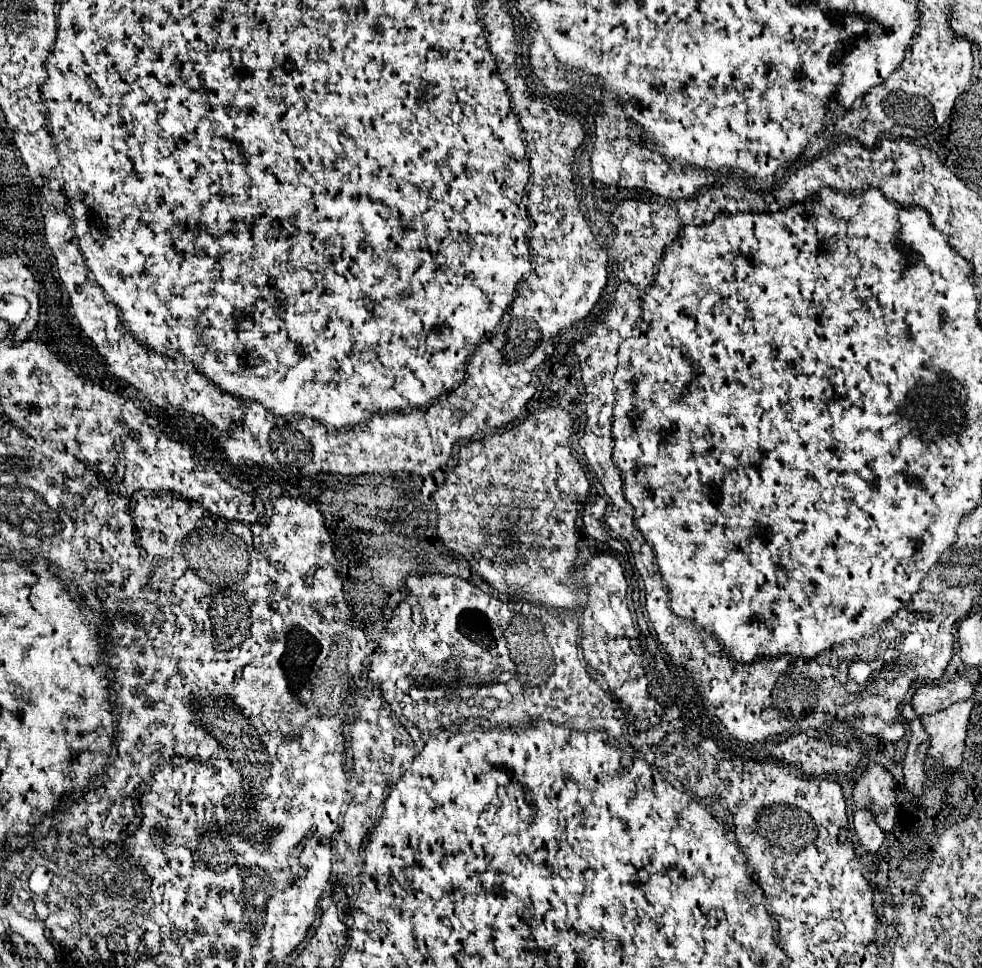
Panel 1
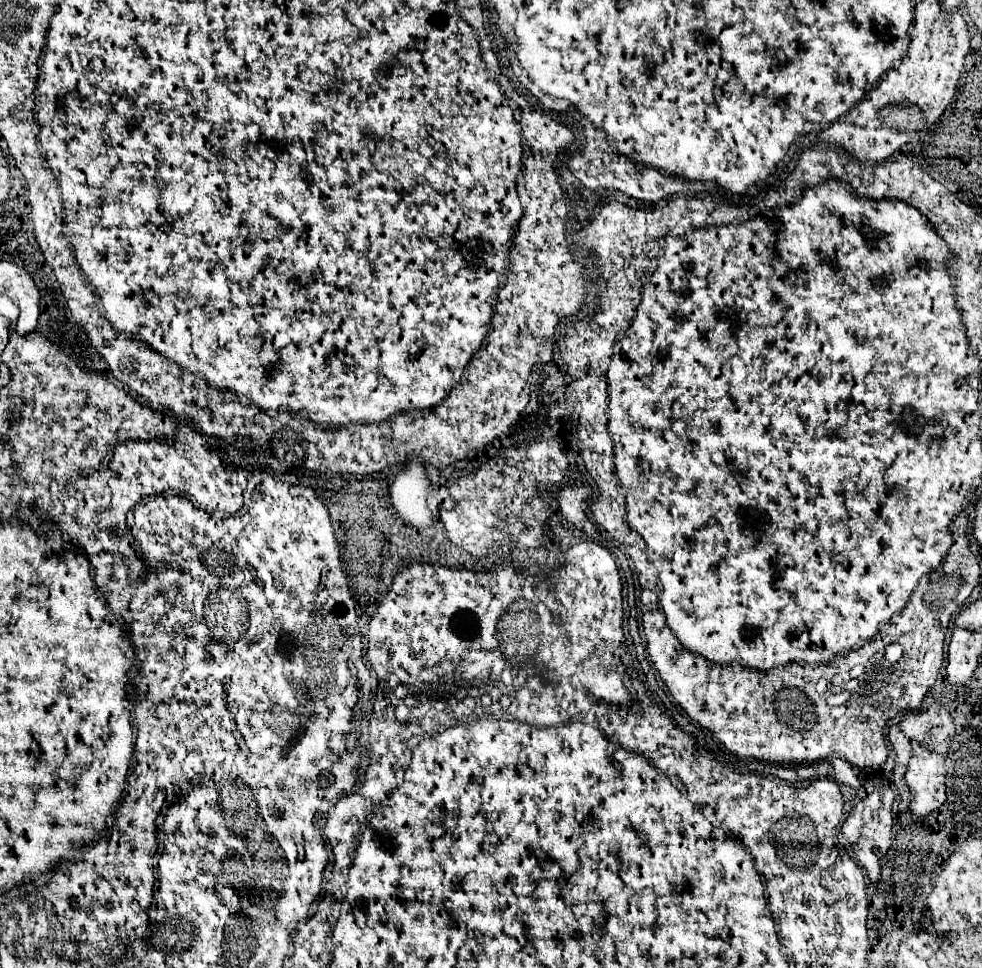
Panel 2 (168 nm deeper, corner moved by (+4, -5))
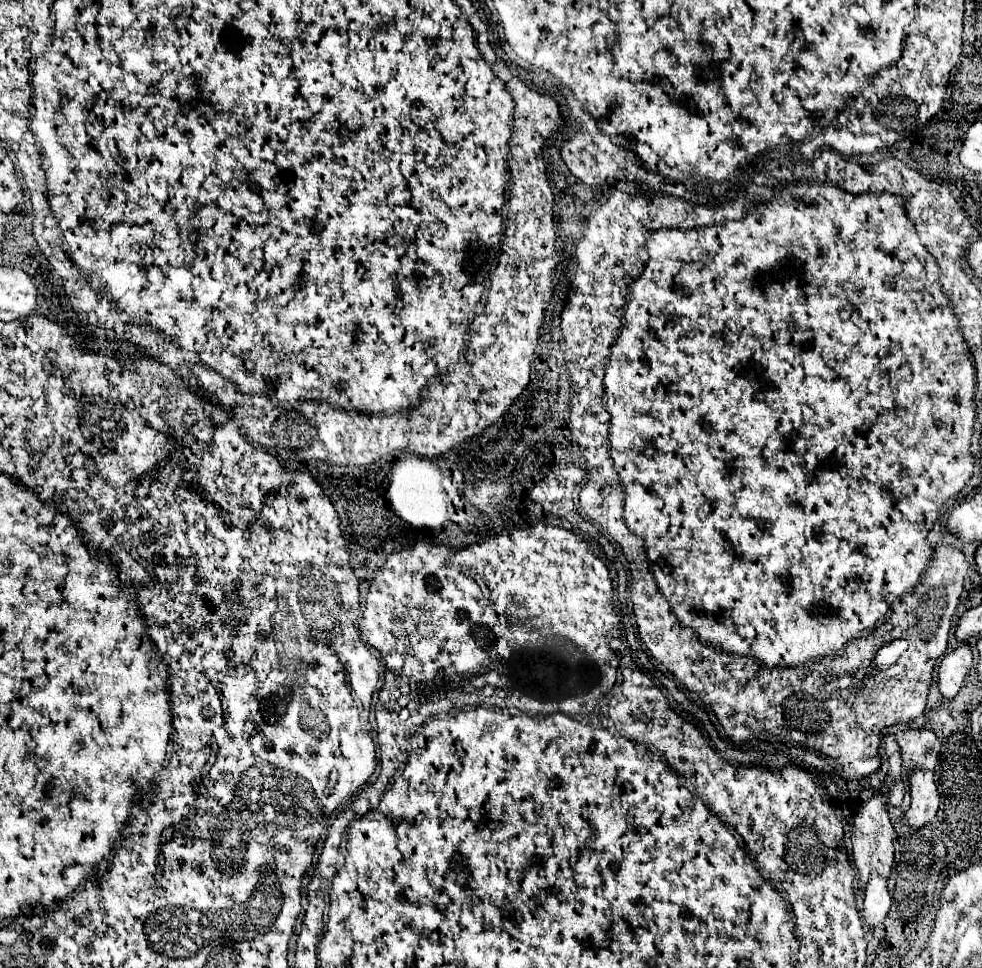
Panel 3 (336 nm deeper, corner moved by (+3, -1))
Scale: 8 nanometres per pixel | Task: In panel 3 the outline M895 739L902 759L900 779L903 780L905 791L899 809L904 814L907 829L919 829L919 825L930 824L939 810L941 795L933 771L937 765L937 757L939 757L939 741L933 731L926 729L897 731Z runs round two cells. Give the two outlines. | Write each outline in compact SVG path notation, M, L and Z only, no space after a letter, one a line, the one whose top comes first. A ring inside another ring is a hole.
M921 729L921 731L897 731L896 743L901 754L900 779L903 780L904 798L899 809L905 814L910 805L910 780L908 774L915 768L923 768L933 771L939 757L939 741L933 731Z
M923 768L910 770L910 805L904 818L907 829L919 829L919 825L930 824L938 813L940 793L934 771Z

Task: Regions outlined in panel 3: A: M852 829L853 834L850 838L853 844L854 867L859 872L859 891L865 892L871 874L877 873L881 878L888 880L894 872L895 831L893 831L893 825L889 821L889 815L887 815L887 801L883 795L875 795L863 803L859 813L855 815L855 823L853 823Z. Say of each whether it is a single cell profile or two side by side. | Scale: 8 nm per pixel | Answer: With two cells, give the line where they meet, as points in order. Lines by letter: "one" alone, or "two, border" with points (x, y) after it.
A: one

